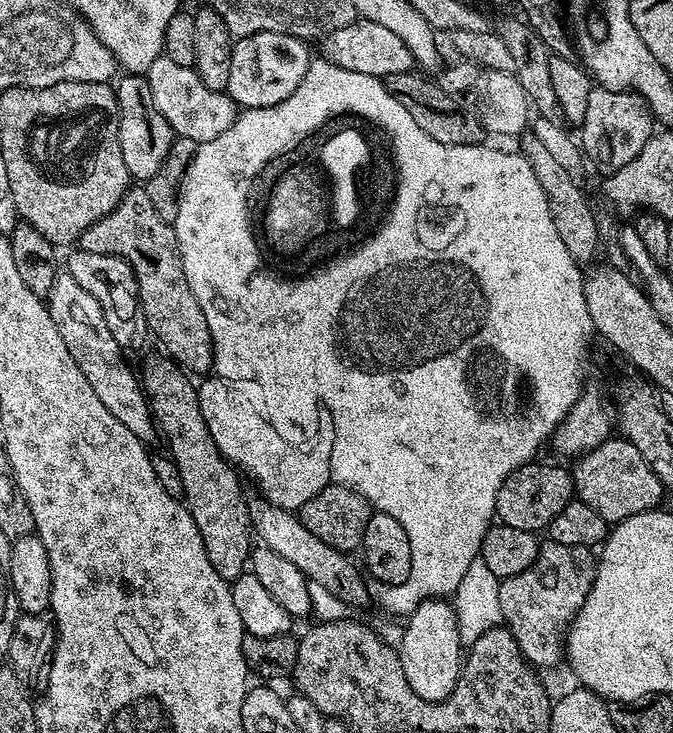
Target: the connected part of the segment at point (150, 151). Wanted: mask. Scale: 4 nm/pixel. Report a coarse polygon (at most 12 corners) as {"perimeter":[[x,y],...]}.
{"perimeter":[[143,75],[114,87],[133,181],[158,174],[174,139]]}

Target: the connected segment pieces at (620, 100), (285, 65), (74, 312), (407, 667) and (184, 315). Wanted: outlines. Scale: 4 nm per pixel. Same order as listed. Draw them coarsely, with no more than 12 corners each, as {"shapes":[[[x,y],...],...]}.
{"shapes":[[[594,86],[584,152],[607,170],[642,154],[654,131],[636,92]],[[290,34],[239,37],[226,89],[273,108],[302,82],[309,45]],[[67,270],[46,303],[102,406],[138,439],[158,425],[98,298]],[[427,598],[398,643],[418,698],[444,700],[460,680],[453,605]],[[129,187],[81,234],[128,261],[148,331],[193,377],[213,371],[210,326],[175,227]]]}

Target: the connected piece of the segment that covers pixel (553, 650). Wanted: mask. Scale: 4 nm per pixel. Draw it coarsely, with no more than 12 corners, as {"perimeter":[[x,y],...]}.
{"perimeter":[[550,538],[500,581],[503,623],[537,669],[566,633],[596,577],[593,549]]}

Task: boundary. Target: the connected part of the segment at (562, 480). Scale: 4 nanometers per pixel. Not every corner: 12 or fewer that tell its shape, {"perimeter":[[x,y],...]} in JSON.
{"perimeter":[[529,462],[502,482],[499,523],[543,533],[574,498],[566,467]]}

